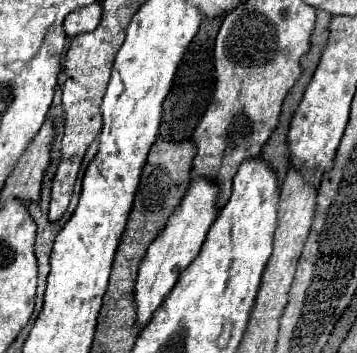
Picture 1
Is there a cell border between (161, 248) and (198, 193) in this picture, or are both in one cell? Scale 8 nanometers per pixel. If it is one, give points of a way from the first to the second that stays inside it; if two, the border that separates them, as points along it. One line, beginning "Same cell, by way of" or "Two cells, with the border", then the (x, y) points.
Same cell, by way of (180, 217)

